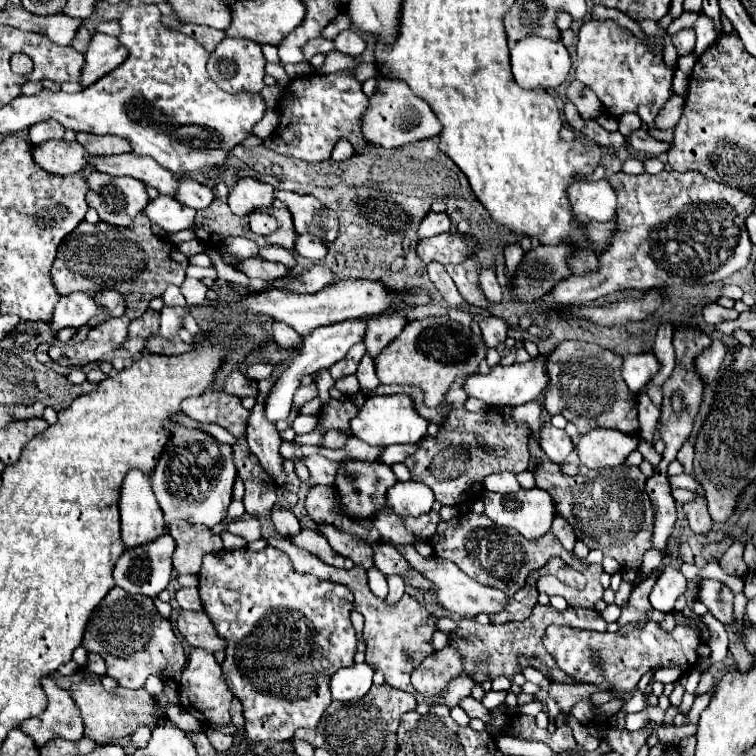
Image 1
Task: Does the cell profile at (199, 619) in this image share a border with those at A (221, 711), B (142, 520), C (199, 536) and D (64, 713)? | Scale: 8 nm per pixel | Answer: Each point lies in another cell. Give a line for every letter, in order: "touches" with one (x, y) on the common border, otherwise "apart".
A: touches (203, 649)
B: apart
C: apart
D: apart

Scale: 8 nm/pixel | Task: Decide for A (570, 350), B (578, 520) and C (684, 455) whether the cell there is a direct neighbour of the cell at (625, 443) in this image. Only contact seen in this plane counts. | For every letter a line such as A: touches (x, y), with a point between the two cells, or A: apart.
A: touches (610, 428)
B: touches (599, 469)
C: apart

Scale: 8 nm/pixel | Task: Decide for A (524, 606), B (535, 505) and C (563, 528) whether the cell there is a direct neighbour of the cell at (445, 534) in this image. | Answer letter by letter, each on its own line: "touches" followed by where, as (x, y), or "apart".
A: touches (516, 591)
B: touches (514, 528)
C: touches (559, 541)

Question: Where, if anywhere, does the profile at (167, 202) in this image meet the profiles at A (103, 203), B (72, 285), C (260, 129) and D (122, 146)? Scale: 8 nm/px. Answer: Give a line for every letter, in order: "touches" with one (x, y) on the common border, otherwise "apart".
A: touches (145, 205)
B: touches (147, 218)
C: apart
D: apart

